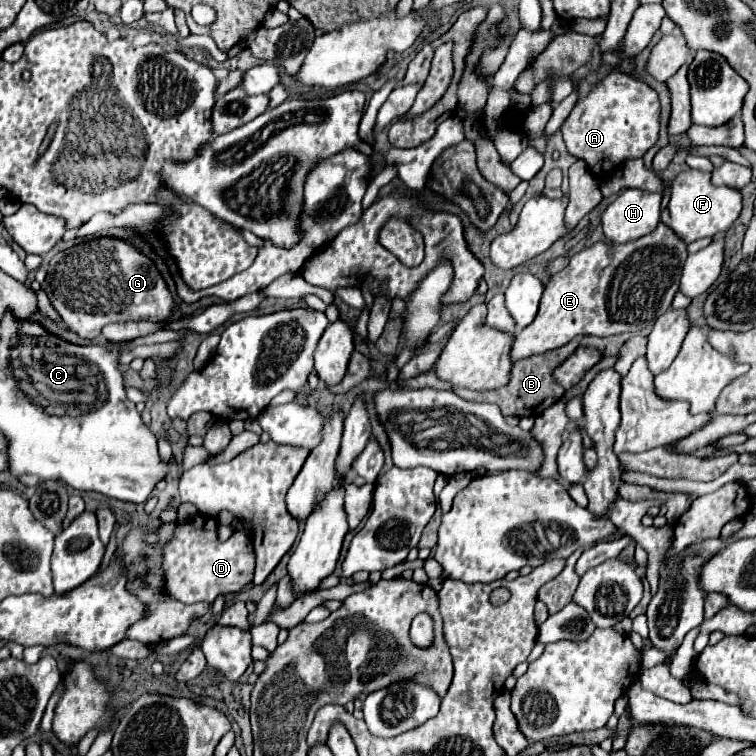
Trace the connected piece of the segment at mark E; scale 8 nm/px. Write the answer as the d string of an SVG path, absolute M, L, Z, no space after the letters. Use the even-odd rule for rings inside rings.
M659 223L655 231L651 231L649 235L637 241L627 241L621 245L597 241L585 247L583 251L571 255L569 265L563 271L551 275L549 283L545 285L545 293L541 297L541 305L535 321L515 335L511 359L517 361L537 353L559 349L577 335L607 337L607 335L625 333L625 331L639 333L643 329L651 329L653 323L671 307L671 301L679 291L679 277L681 277L685 259L687 259L687 243L679 239L675 231L665 227L663 223Z

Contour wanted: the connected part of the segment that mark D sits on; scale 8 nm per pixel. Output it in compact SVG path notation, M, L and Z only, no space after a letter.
M195 513L187 523L175 527L173 539L167 541L163 553L163 581L165 595L181 603L213 603L219 595L239 593L253 581L255 571L255 553L251 537L243 531L235 531L231 539L219 541L217 537L217 519L211 515Z

